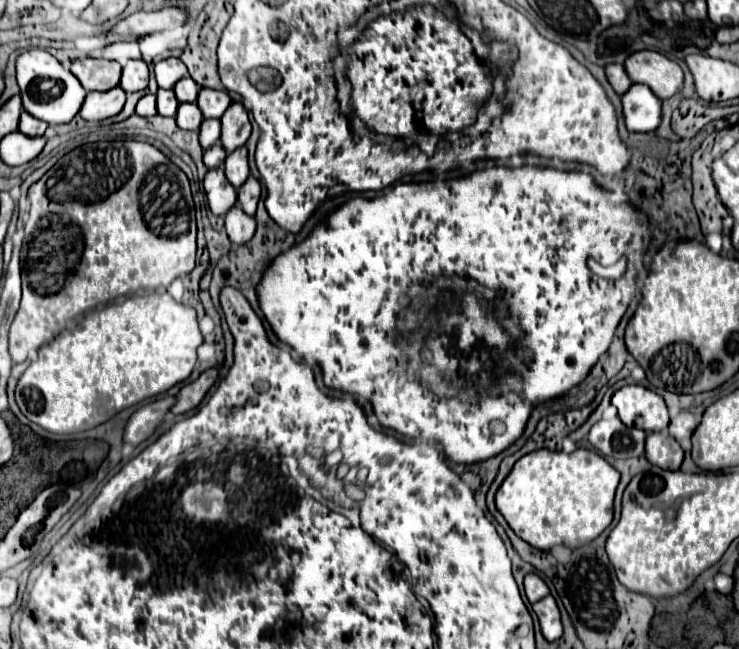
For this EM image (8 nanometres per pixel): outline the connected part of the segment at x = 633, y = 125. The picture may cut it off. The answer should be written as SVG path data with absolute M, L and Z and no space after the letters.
M633 85L623 95L625 125L629 131L653 133L661 125L661 101L645 85Z

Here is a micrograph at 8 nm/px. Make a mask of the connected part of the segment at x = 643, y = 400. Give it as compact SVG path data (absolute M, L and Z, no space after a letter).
M641 385L621 387L613 395L611 403L619 409L619 419L629 427L639 427L645 433L653 433L669 425L667 405L663 397Z

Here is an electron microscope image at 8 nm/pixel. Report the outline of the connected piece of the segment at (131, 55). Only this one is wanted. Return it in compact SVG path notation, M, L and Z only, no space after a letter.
M113 43L113 45L105 47L105 49L101 49L97 55L103 57L103 59L119 61L121 65L125 65L129 59L141 59L137 43Z

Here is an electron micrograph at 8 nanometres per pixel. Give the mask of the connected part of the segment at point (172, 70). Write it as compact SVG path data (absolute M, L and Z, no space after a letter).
M175 57L155 63L155 77L157 77L157 83L161 89L173 89L175 83L187 75L189 75L187 67Z

